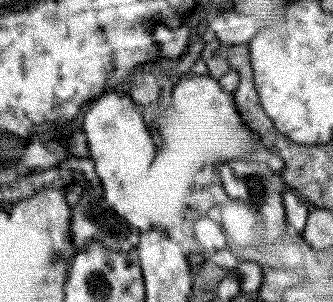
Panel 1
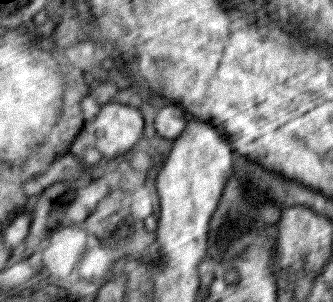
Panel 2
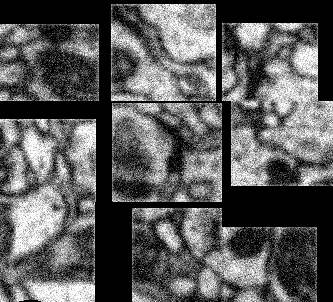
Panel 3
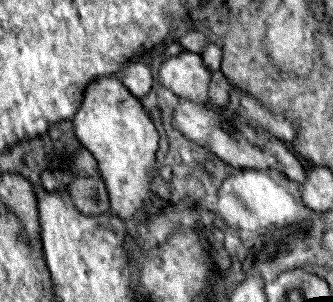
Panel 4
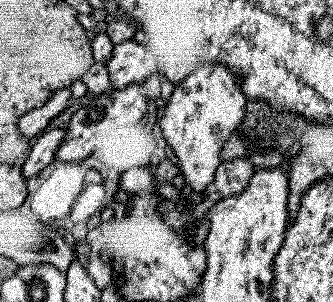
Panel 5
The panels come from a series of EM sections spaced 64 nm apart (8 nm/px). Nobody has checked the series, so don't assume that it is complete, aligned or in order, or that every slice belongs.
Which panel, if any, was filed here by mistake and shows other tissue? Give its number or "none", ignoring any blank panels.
3

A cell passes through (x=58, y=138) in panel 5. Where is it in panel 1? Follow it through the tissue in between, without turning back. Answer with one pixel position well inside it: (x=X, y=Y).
(x=297, y=212)

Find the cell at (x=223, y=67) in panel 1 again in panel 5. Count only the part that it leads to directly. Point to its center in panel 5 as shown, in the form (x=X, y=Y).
(x=119, y=32)

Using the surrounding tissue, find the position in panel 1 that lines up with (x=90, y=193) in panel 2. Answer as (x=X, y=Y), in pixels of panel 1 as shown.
(x=221, y=164)

